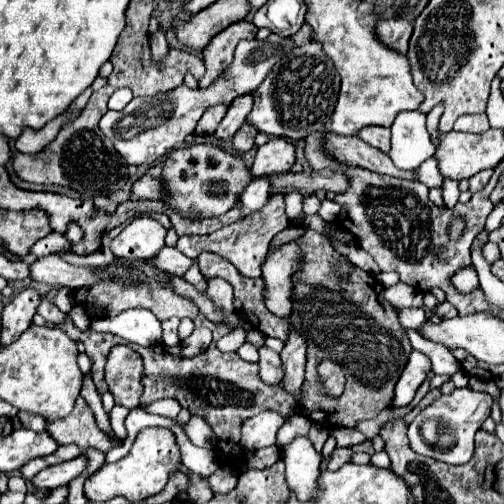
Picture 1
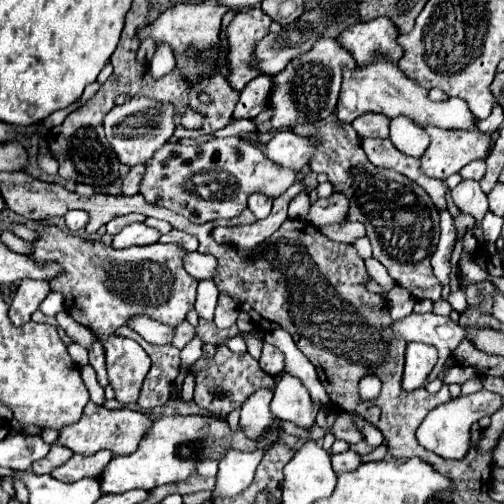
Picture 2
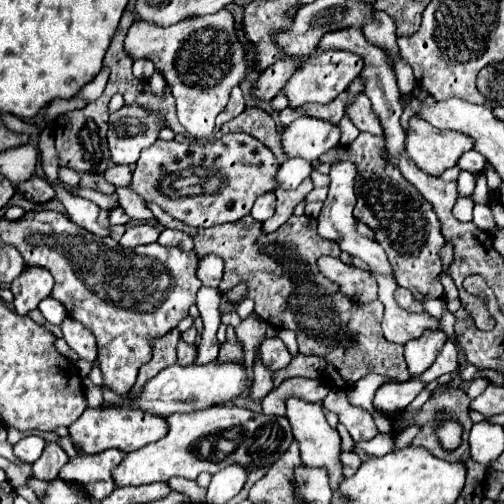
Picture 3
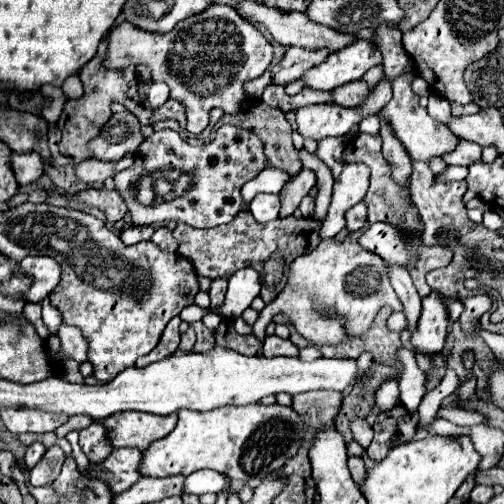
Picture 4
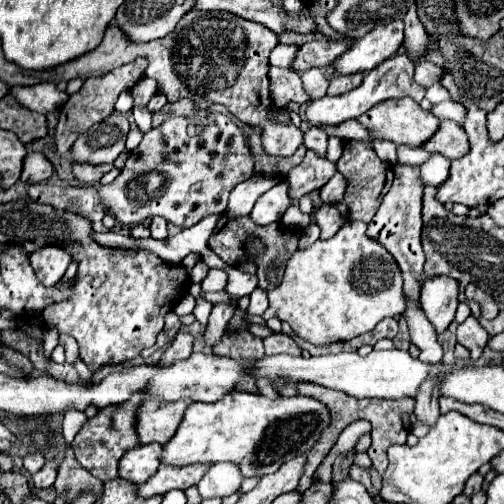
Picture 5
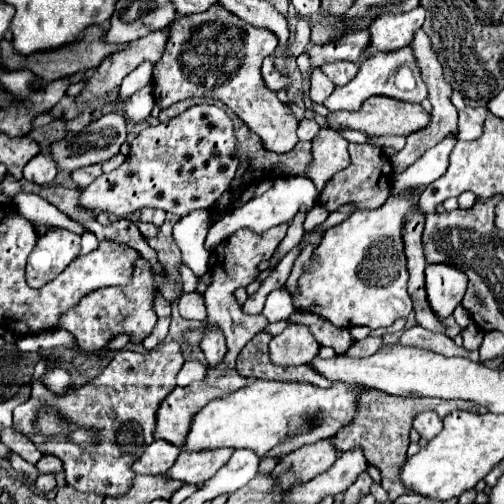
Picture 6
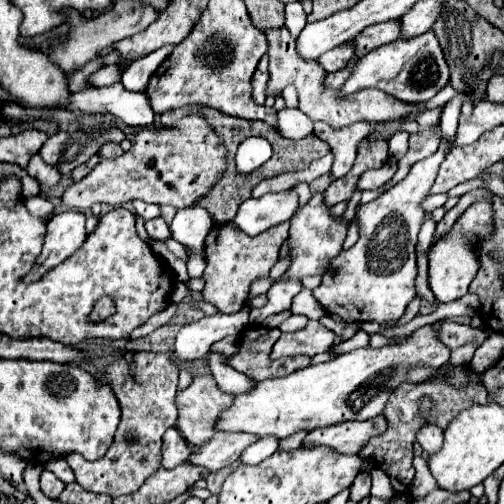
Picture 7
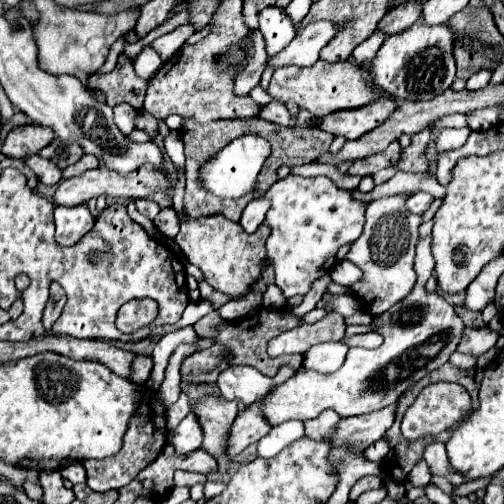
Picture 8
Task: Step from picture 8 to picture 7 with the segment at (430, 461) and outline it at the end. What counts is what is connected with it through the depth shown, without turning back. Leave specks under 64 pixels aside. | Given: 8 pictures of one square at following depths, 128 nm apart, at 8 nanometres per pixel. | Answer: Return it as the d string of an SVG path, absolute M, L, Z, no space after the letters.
M426 424L424 428L422 428L422 432L418 434L418 442L420 442L420 446L422 446L422 450L428 454L428 456L432 456L432 454L436 454L438 450L440 450L440 446L442 446L442 430L436 426L436 424Z

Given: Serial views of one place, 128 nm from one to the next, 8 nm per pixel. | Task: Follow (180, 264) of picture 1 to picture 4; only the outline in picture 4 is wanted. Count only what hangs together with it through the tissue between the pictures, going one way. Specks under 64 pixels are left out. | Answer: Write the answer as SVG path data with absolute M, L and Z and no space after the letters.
M212 280L212 286L210 286L210 298L212 298L212 304L210 308L216 310L222 302L224 302L224 294L226 294L226 280Z

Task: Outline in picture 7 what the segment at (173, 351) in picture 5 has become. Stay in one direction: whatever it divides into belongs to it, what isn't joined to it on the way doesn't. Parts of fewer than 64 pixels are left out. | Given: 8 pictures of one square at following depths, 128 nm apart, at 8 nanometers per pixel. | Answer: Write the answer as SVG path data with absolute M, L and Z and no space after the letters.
M136 352L134 360L134 370L130 370L124 358L120 358L106 366L106 374L100 378L100 382L112 384L122 408L122 420L116 430L114 444L102 458L94 462L82 458L80 454L66 458L70 468L76 472L76 482L82 484L82 488L88 492L108 494L112 498L136 492L136 488L140 488L140 484L160 468L162 436L176 424L178 410L174 398L178 384L178 366L170 356L154 352Z

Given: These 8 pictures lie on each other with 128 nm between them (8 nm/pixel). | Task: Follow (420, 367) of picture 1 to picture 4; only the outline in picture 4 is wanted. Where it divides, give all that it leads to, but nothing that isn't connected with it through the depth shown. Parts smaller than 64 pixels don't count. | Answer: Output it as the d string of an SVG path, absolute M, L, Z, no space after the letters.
M432 290L422 298L422 314L416 334L412 334L412 344L416 352L440 352L448 334L448 308L444 306L442 294Z

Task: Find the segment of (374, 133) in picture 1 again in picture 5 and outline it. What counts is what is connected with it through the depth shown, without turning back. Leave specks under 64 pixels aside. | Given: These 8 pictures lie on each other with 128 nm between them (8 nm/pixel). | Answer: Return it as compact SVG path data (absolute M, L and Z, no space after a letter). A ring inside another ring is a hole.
M356 72L356 74L348 74L348 76L342 76L342 74L332 76L332 78L330 78L328 96L338 96L338 94L344 94L344 92L356 88L356 86L360 84L362 76L364 76L364 74L360 74L360 72ZM374 138L374 150L376 150L376 154L378 154L384 162L396 164L396 144L384 142L382 138Z

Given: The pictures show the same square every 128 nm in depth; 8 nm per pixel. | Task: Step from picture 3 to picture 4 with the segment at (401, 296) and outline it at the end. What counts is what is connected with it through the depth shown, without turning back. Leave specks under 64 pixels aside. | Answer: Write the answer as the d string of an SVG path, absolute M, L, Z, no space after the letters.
M364 228L350 232L342 242L336 238L322 240L312 252L298 256L290 264L290 274L284 290L260 312L254 322L254 336L262 340L262 332L280 312L286 314L300 336L312 344L340 344L344 338L362 336L370 330L378 310L392 306L394 312L402 310L402 304L390 284L390 266L384 258L358 244Z

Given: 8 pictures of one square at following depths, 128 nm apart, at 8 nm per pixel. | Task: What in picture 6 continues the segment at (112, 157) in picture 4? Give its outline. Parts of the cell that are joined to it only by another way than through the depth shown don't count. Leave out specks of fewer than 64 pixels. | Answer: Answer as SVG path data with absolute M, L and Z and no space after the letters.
M110 112L110 114L100 116L100 118L94 120L92 124L88 124L82 132L78 132L78 134L68 134L66 138L52 142L48 154L50 154L52 160L58 164L60 170L74 172L74 170L78 170L78 168L84 168L84 166L90 166L90 164L104 162L104 160L112 158L114 154L120 152L120 146L122 146L124 140L126 140L126 120L124 120L124 116L118 114L118 112Z

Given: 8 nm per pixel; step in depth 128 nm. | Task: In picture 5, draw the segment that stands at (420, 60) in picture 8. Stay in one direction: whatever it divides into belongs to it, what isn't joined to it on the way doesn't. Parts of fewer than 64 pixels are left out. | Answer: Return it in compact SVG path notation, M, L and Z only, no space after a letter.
M394 54L392 58L384 60L382 64L378 64L370 72L366 72L362 84L358 88L354 88L352 92L346 92L346 94L340 94L340 96L324 96L324 98L312 100L308 110L306 110L306 116L308 116L308 122L312 126L320 126L320 124L338 126L344 120L358 118L360 114L364 114L366 110L370 110L378 102L392 100L392 98L404 98L404 96L410 96L412 100L420 102L424 98L424 94L426 94L426 88L418 86L414 82L414 62L406 54Z

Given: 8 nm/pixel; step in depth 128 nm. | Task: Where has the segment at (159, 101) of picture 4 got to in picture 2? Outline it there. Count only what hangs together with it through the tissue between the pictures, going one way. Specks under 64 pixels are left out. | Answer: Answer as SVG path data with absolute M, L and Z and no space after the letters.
M166 44L158 46L156 54L154 54L152 62L150 62L150 74L154 78L162 78L172 70L174 70L174 54L172 54L170 46L166 46Z

